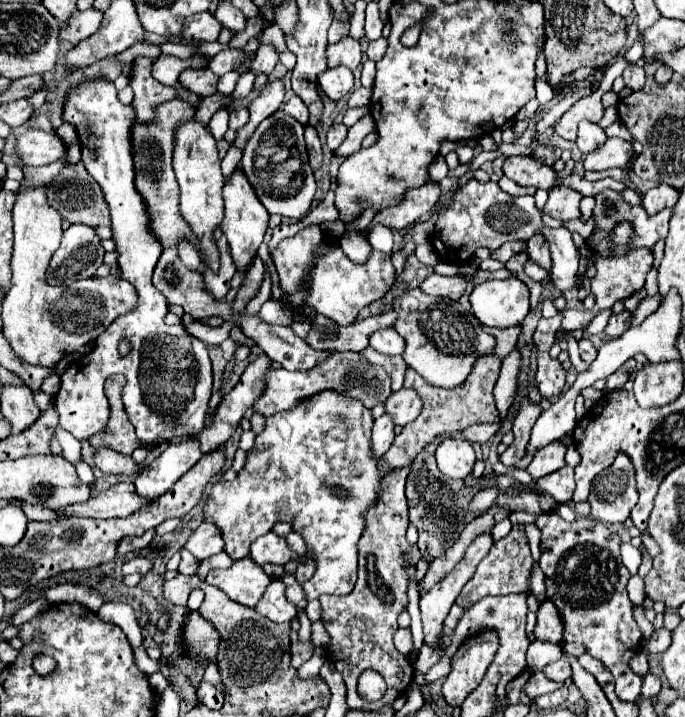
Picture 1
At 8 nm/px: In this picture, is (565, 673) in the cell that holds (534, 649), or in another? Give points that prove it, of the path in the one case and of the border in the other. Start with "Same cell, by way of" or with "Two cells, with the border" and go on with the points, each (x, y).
Two cells, with the border (542, 672), (542, 670), (545, 668), (545, 665), (548, 665), (550, 662), (553, 661), (558, 661), (559, 659), (562, 659), (565, 656)

